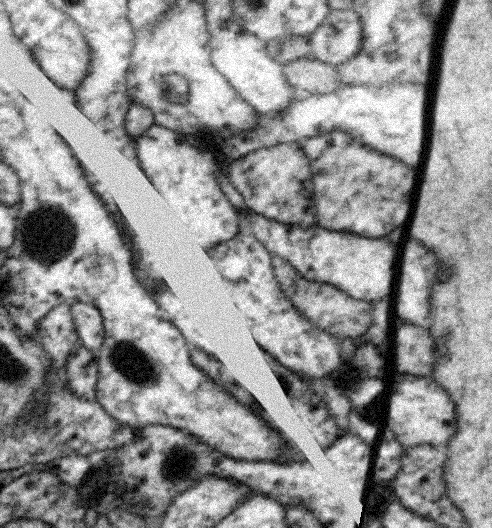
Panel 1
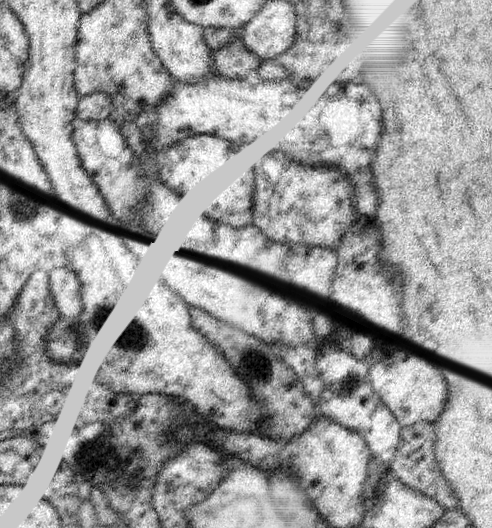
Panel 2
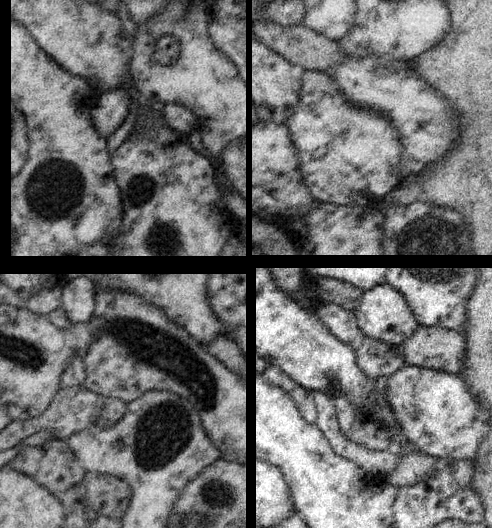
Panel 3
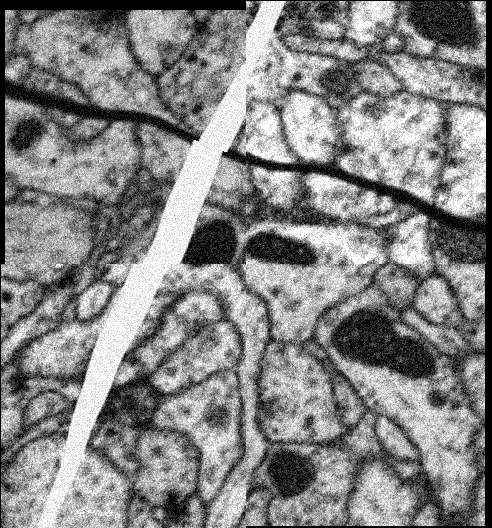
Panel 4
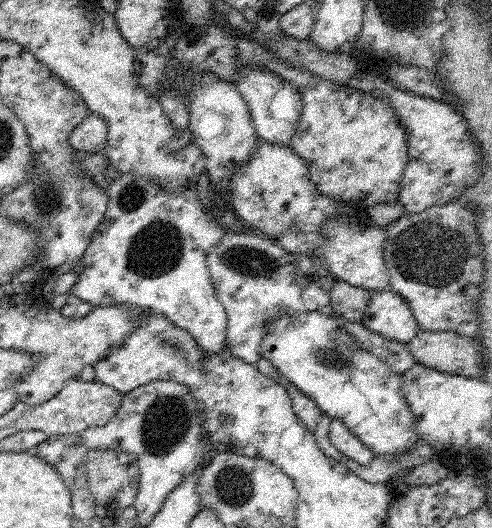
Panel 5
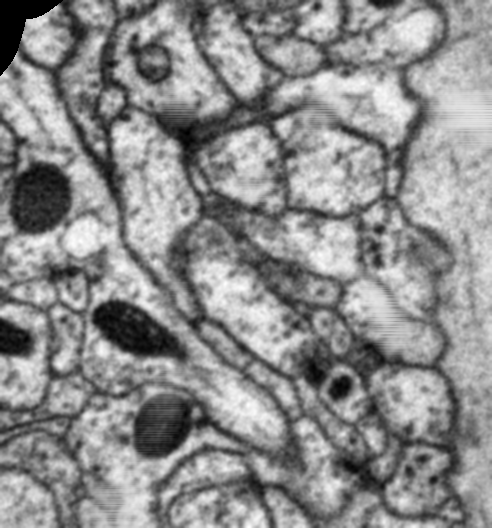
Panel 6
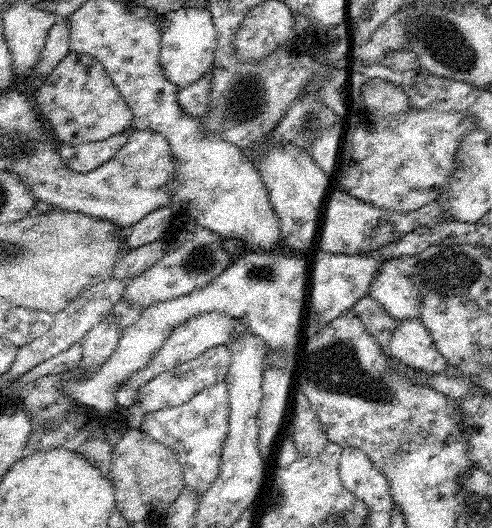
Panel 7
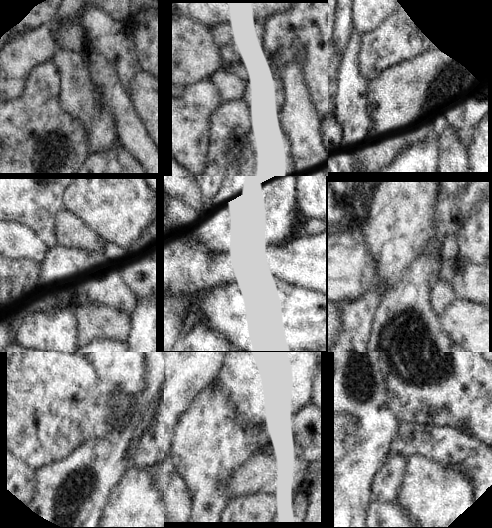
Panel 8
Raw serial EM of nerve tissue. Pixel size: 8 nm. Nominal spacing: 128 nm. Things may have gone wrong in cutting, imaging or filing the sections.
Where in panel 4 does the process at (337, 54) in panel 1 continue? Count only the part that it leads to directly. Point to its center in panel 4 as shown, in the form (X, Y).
(372, 17)

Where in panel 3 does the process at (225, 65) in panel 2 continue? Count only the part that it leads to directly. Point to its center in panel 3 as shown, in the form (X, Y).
(309, 51)

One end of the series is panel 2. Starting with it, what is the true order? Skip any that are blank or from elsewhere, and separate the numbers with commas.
2, 1, 6, 3, 5, 4, 7, 8

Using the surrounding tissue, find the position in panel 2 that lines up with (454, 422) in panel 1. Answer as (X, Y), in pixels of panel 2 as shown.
(450, 400)

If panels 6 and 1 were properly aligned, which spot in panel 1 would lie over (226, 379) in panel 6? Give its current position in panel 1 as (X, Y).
(243, 415)

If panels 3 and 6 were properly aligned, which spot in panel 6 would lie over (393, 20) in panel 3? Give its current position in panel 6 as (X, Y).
(388, 29)

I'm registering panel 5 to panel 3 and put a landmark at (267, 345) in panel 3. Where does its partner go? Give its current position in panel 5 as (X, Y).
(257, 342)

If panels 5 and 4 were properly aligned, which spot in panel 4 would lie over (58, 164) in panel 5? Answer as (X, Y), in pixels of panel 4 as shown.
(80, 151)

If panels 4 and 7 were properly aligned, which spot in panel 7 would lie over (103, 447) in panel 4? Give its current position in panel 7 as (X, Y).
(85, 461)

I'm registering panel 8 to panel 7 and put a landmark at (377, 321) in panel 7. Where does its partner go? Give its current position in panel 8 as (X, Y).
(103, 319)

